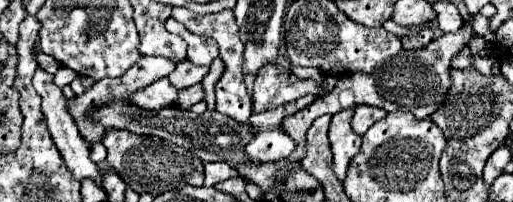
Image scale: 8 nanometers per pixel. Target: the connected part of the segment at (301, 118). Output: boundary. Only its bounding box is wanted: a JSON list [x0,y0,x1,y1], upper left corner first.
[282,21,474,161]

